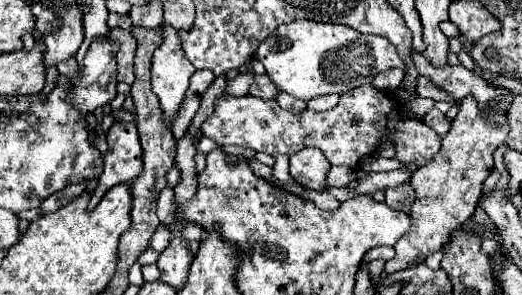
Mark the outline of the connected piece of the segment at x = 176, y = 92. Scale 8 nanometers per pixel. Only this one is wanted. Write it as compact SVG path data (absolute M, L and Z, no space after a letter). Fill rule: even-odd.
M162 24L162 36L164 36L164 42L160 44L160 48L154 50L152 54L152 92L160 98L160 106L164 110L164 116L166 116L166 124L170 126L178 108L180 108L180 102L184 100L184 94L188 90L188 82L190 82L190 76L196 72L190 64L190 60L184 56L184 50L182 50L182 42L180 42L180 36L178 32L170 26L170 24Z

